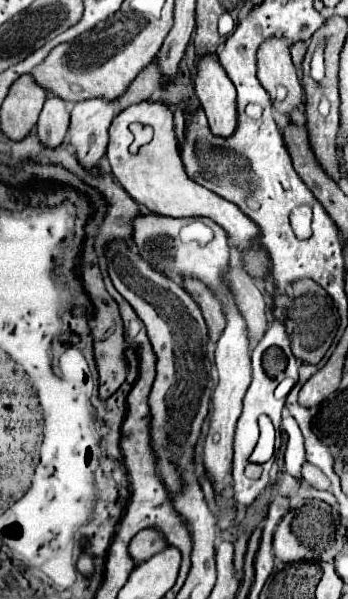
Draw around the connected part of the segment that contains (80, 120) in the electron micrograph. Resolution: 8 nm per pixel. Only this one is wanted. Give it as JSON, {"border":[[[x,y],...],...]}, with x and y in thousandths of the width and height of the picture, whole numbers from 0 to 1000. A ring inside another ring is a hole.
{"border":[[[256,164],[216,170],[193,227],[239,277],[284,277],[313,234],[313,207],[336,194],[336,187],[336,167]]]}

